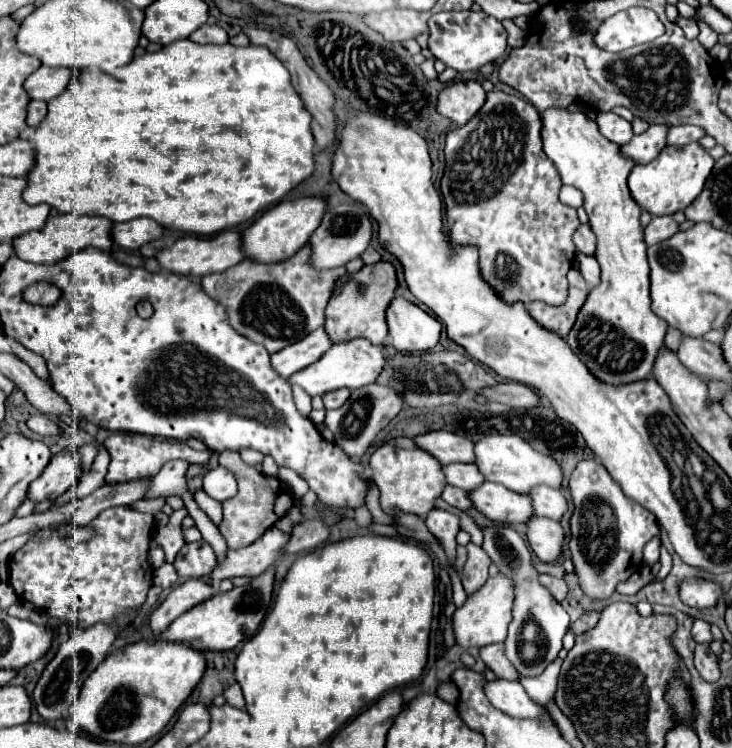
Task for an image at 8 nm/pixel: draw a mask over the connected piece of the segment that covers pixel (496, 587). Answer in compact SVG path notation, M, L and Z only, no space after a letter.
M501 573L497 577L489 577L489 581L477 593L469 595L465 605L461 609L457 609L453 615L453 629L455 629L457 643L463 647L485 647L485 645L493 643L487 639L501 639L501 643L503 643L507 637L509 621L513 619L513 615L511 615L513 601L515 601L513 581L509 581L509 577L505 577Z

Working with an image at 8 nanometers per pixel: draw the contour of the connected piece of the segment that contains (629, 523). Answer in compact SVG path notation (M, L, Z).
M585 459L577 465L569 481L573 497L573 515L569 519L571 559L579 587L593 601L605 601L615 593L621 581L627 581L643 561L643 547L659 535L653 513L629 501L609 471L597 459Z

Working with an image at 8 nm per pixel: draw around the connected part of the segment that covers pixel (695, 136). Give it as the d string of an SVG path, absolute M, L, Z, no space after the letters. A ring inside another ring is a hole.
M693 125L671 127L667 133L667 145L683 147L683 145L689 145L693 141L699 141L703 135L705 135L705 131L701 127L693 127Z

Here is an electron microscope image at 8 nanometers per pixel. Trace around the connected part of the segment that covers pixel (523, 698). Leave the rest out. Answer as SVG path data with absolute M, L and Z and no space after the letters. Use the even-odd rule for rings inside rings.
M505 679L485 681L483 691L489 703L507 715L529 719L537 719L539 715L543 715L543 709L531 701L531 697L525 693L519 681L505 681Z

